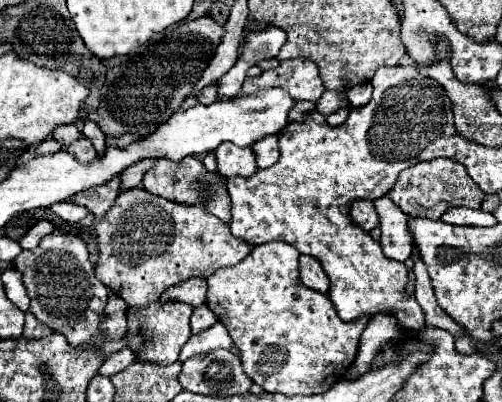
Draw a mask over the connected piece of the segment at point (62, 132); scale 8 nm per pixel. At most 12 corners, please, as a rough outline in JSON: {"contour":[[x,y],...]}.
{"contour":[[59,125],[53,139],[63,147],[79,141],[83,135],[77,125]]}

